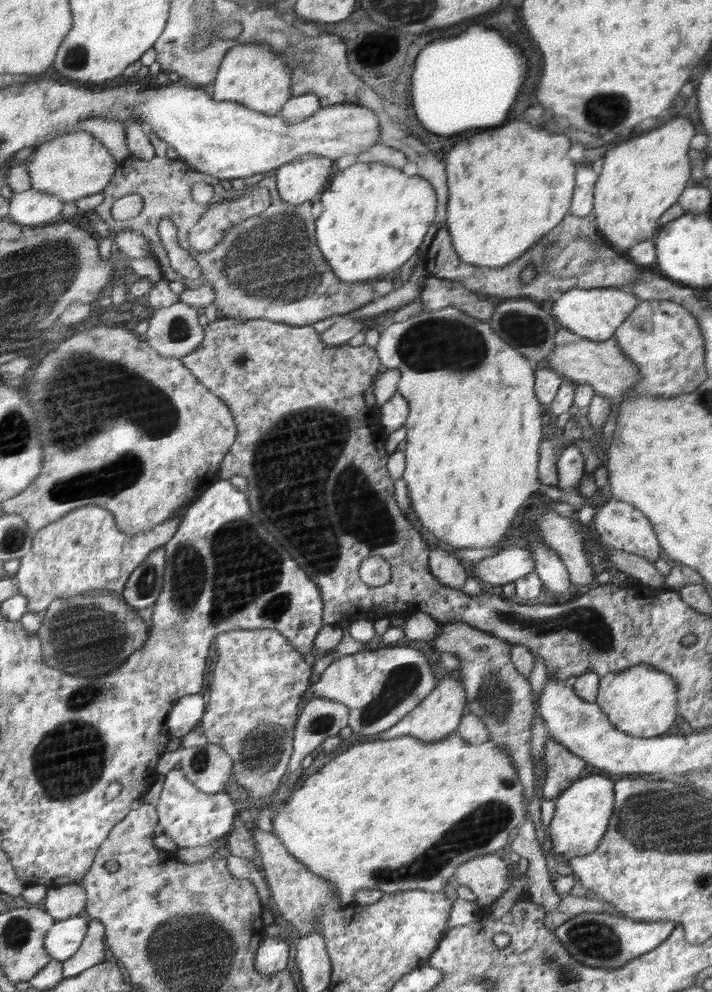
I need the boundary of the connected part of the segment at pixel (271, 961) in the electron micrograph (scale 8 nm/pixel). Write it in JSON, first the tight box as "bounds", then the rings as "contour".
{"bounds":[257,937,290,976],"contour":[[[266,937],[257,951],[258,973],[265,976],[276,975],[284,971],[288,960],[290,960],[288,942],[278,937]]]}

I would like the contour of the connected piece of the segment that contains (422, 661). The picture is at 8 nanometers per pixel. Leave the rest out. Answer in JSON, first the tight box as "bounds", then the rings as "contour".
{"bounds":[312,646,437,736],"contour":[[[390,646],[358,651],[336,658],[312,686],[312,696],[340,701],[351,708],[352,734],[372,736],[400,723],[437,688],[428,659],[410,646]]]}

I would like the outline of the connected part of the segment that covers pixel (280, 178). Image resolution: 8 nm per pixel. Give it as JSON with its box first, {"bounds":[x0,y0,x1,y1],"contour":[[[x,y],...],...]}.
{"bounds":[276,154,332,205],"contour":[[[305,154],[276,169],[277,188],[283,201],[301,205],[322,192],[332,172],[332,159]]]}

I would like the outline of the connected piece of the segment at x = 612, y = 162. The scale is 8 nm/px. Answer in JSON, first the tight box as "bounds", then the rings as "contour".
{"bounds":[591,118,694,250],"contour":[[[674,118],[648,134],[614,146],[603,157],[604,166],[595,184],[591,215],[597,222],[595,237],[602,234],[616,250],[629,250],[656,234],[656,222],[678,202],[690,180],[688,148],[692,136],[694,126],[690,120]]]}

